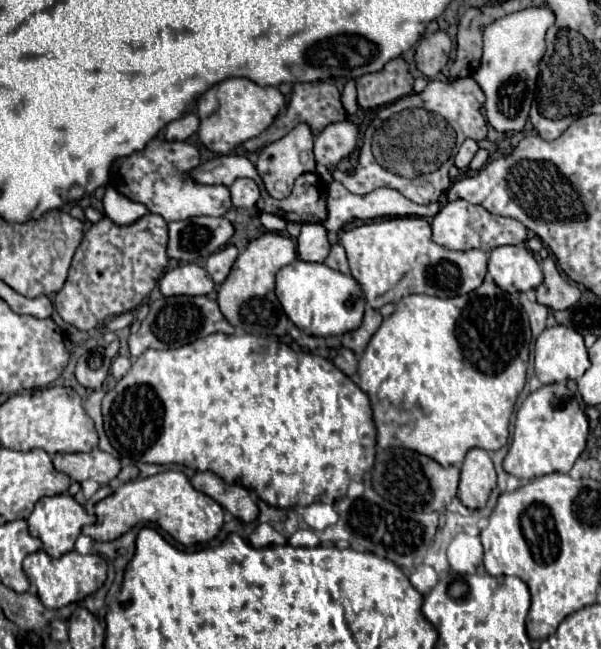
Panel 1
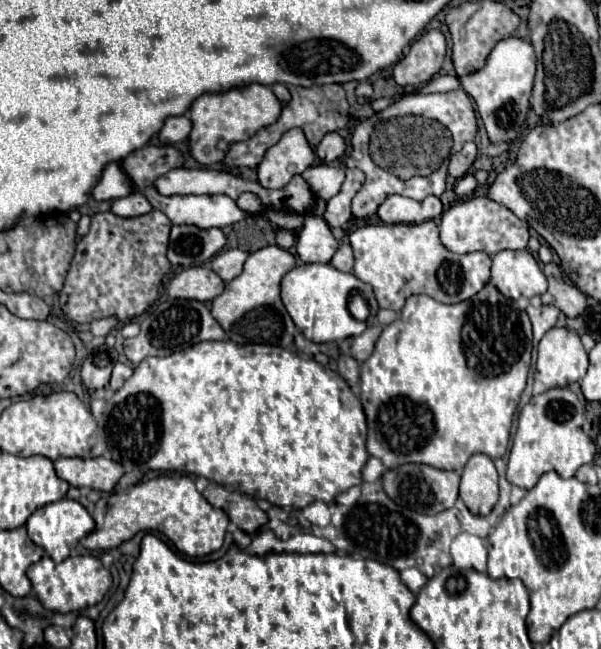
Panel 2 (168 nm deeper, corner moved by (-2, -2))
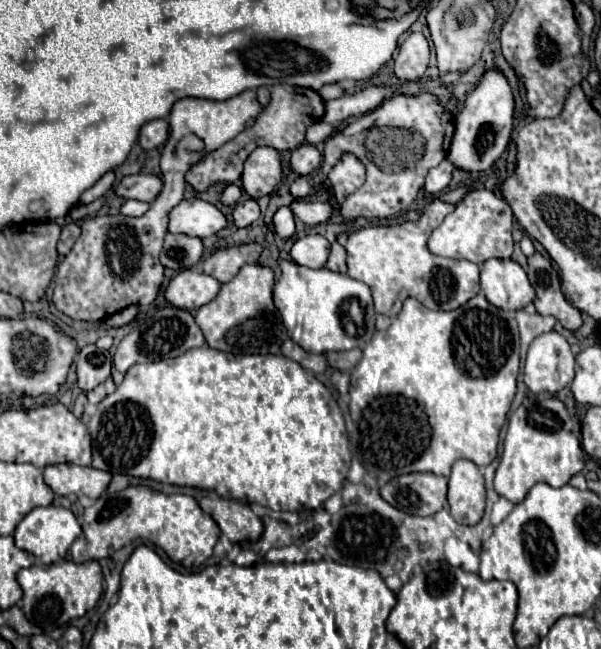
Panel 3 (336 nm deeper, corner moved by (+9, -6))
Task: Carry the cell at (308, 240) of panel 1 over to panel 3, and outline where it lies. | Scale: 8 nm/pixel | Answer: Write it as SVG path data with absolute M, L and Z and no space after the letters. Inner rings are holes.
M306 235L298 239L290 251L292 261L312 269L324 267L328 261L328 255L330 255L330 243L322 235Z

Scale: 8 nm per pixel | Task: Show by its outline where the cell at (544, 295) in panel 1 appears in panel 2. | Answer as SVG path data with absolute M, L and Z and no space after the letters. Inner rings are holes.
M547 263L543 267L543 273L549 281L549 289L543 297L545 305L559 307L567 317L577 317L585 311L585 295L569 281L565 281L561 269L555 263Z

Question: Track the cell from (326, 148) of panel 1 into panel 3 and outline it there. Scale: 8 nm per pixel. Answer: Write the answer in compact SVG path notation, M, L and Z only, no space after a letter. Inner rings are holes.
M310 143L296 147L296 151L292 151L290 155L290 167L296 175L310 175L314 169L320 167L320 163L322 163L320 151Z

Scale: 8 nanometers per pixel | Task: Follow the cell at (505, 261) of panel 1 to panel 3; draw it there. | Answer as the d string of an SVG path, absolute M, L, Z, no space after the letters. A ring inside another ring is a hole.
M488 259L480 279L486 299L498 309L518 311L534 301L534 289L526 271L512 259Z

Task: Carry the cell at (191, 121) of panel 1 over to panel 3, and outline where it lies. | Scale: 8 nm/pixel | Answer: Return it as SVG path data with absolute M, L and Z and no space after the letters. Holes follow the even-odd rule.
M156 119L156 121L148 121L144 123L144 127L140 129L138 135L138 145L142 149L154 149L154 147L162 147L168 139L168 121L166 119Z

